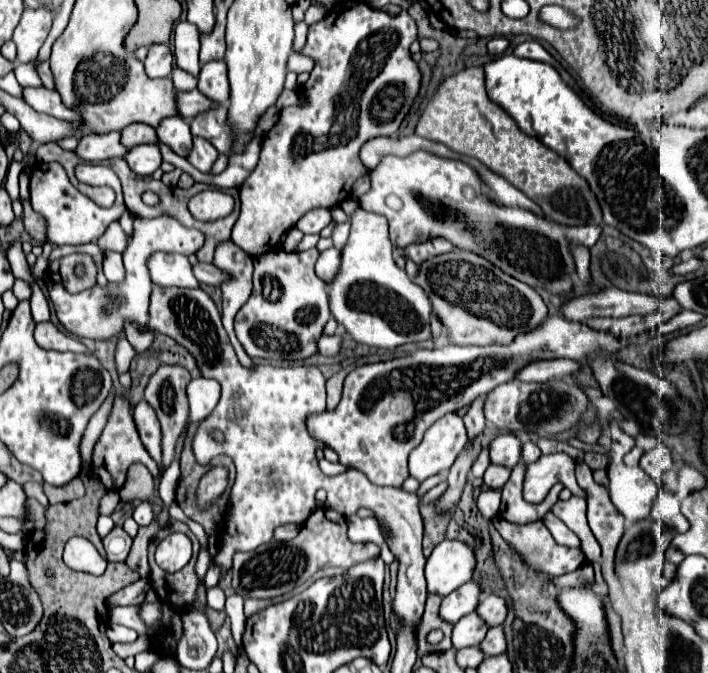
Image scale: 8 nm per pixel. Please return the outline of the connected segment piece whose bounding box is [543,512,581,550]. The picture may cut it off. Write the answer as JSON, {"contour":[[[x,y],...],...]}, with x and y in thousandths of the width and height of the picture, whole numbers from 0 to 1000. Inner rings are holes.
{"contour":[[[778,761],[770,764],[767,776],[770,776],[770,782],[775,785],[775,790],[781,793],[781,799],[784,799],[787,808],[795,808],[795,811],[818,814],[818,817],[821,817],[821,802],[818,802],[818,799],[815,799],[815,796],[790,773],[790,770],[784,770]]]}

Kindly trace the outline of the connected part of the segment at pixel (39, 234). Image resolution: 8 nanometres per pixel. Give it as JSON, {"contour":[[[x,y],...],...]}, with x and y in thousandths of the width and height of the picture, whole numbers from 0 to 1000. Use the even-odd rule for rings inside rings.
{"contour":[[[32,300],[32,309],[35,309],[35,315],[32,315],[32,333],[35,333],[38,345],[47,351],[49,360],[61,363],[64,360],[64,351],[61,351],[64,348],[64,330],[61,330],[61,324],[55,318],[49,318],[49,312],[44,309],[41,300]]]}

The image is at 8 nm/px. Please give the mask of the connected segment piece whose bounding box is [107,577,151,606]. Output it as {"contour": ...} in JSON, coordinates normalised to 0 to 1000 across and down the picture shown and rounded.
{"contour":[[[201,857],[194,862],[194,865],[188,865],[188,868],[182,868],[182,871],[177,871],[177,874],[171,874],[171,877],[165,877],[154,892],[151,892],[151,897],[154,900],[177,900],[177,897],[199,897],[202,895],[202,889],[205,889],[205,880],[213,874],[213,862],[210,857]]]}

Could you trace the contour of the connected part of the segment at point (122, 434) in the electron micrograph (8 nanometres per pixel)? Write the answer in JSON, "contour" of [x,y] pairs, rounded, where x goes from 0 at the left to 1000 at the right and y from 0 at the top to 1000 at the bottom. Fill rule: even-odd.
{"contour":[[[171,588],[162,591],[162,600],[160,600],[160,609],[157,609],[157,618],[154,618],[154,627],[151,633],[145,636],[143,642],[143,651],[140,657],[134,660],[134,669],[131,669],[131,704],[148,719],[151,728],[168,728],[174,719],[177,719],[177,710],[179,710],[179,695],[191,686],[199,686],[205,689],[216,707],[222,707],[222,689],[219,684],[208,675],[202,657],[196,654],[196,642],[191,636],[191,627],[188,627],[188,618],[185,618],[185,606],[182,606],[182,597],[174,594]]]}

